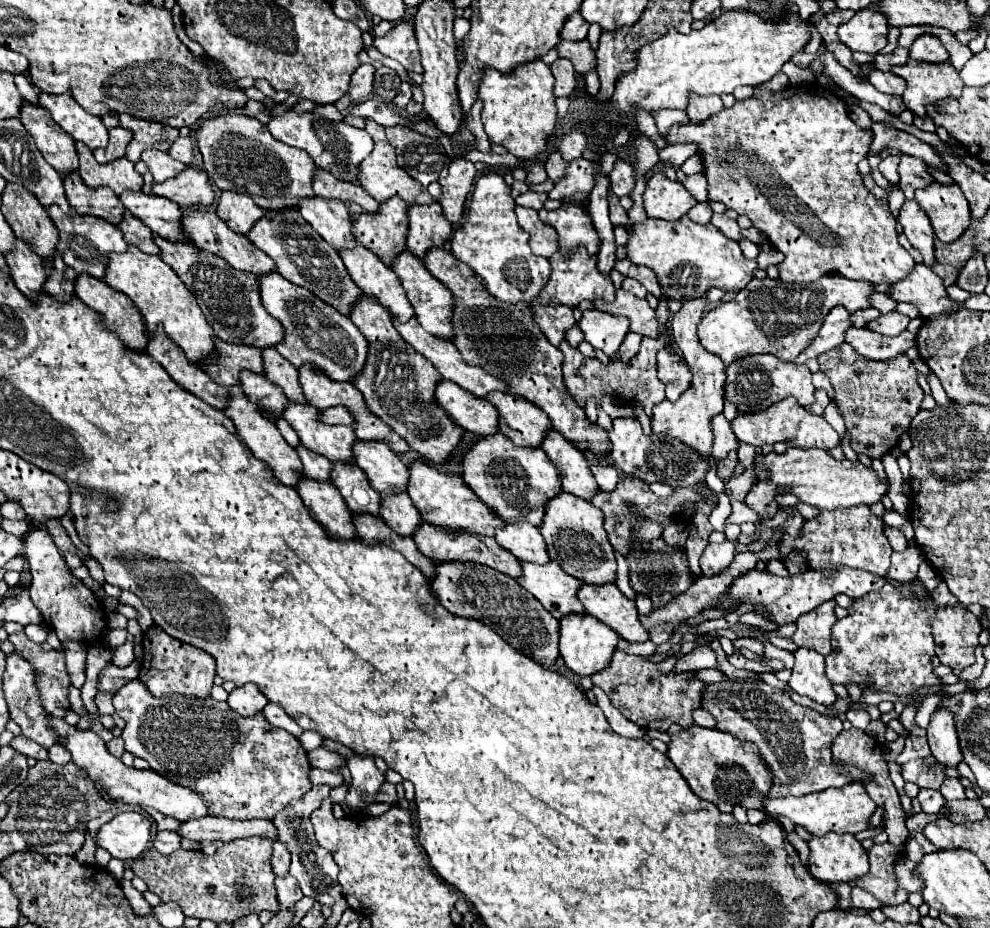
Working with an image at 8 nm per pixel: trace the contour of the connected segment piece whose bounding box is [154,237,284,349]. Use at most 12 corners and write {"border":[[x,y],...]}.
{"border":[[154,239],[218,339],[282,343],[258,277],[194,245]]}

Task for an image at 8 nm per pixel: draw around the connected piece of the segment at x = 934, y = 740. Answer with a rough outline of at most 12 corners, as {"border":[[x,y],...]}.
{"border":[[938,707],[926,727],[932,755],[948,767],[962,761],[954,713]]}

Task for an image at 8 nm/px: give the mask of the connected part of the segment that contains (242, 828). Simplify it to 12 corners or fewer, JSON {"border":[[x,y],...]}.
{"border":[[192,819],[180,823],[180,837],[230,841],[276,839],[266,819]]}

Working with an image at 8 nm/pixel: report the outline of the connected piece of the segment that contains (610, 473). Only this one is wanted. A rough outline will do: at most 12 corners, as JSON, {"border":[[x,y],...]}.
{"border":[[594,457],[588,459],[600,489],[614,491],[618,473],[602,467]]}

